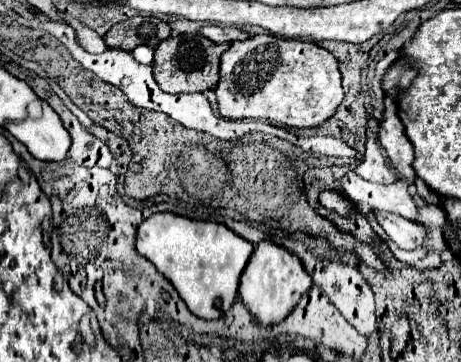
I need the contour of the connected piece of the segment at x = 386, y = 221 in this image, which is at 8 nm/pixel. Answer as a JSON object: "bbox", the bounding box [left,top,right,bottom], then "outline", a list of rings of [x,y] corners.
{"bbox":[374,211,428,249],"outline":[[[374,211],[380,225],[384,227],[384,231],[388,233],[388,237],[400,247],[400,249],[418,249],[424,247],[424,241],[428,237],[428,229],[416,221],[408,221],[400,215],[392,215],[392,213],[382,213],[382,211]]]}

